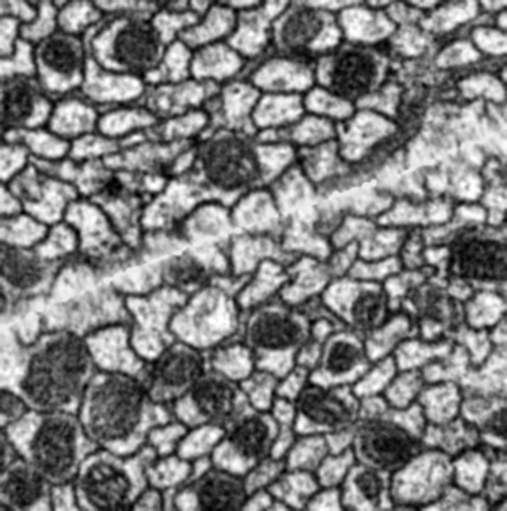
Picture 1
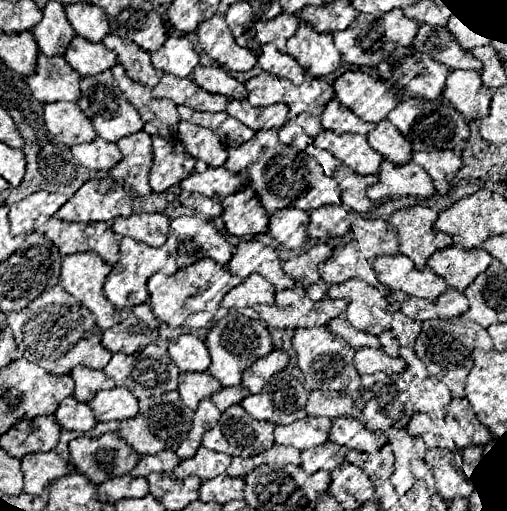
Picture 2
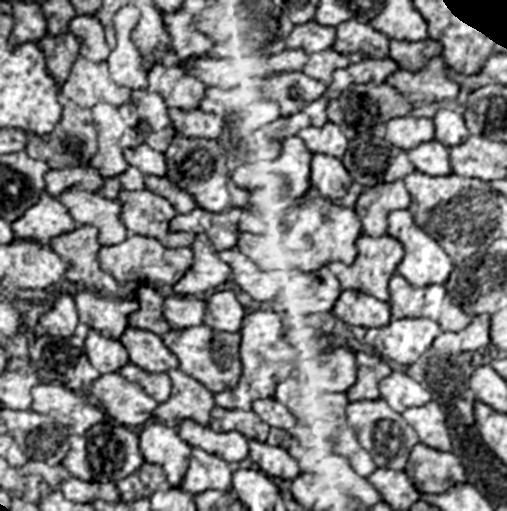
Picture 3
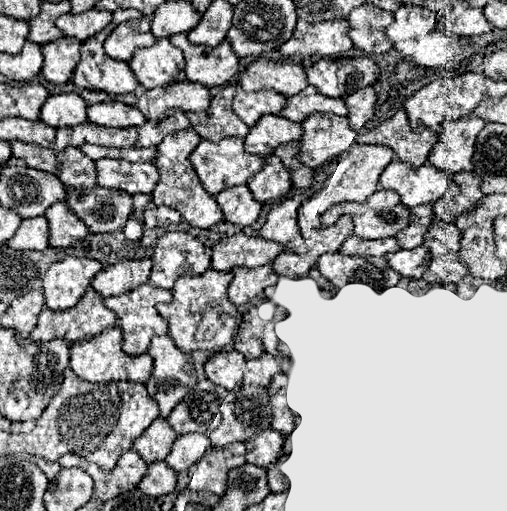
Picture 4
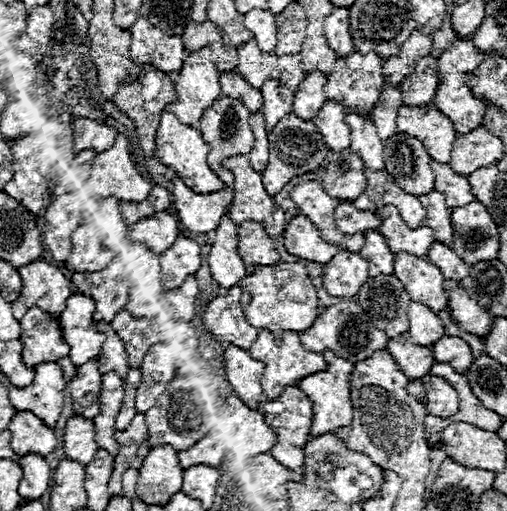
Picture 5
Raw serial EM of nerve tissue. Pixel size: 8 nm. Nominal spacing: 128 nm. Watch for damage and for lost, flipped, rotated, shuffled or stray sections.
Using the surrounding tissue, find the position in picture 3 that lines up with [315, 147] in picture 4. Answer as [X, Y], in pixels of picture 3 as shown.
[129, 323]

